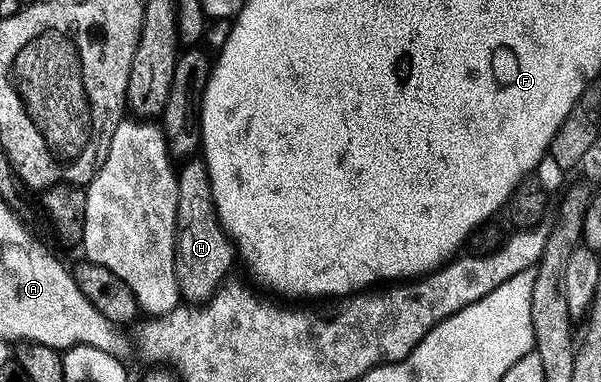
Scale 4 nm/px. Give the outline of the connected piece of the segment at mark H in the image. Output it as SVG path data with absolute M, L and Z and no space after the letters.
M190 158L180 165L177 172L177 246L175 248L176 284L178 295L186 303L205 303L225 282L232 262L235 262L233 241L217 216L211 178L204 159Z

